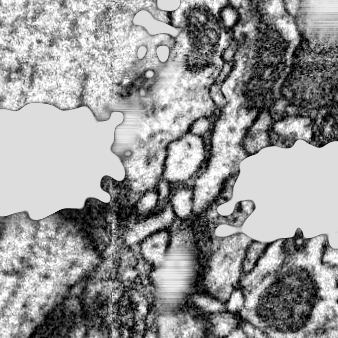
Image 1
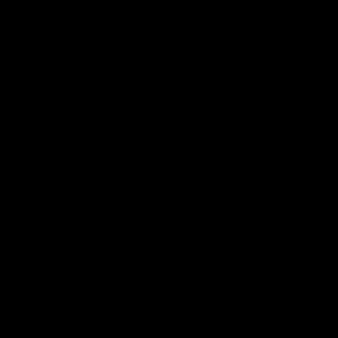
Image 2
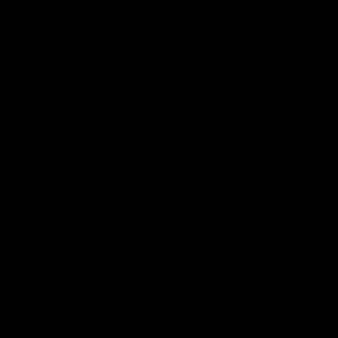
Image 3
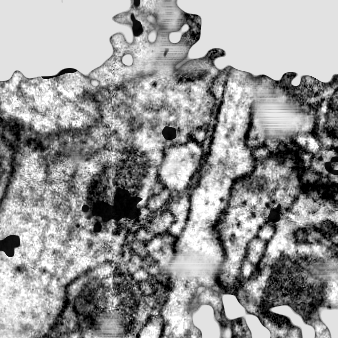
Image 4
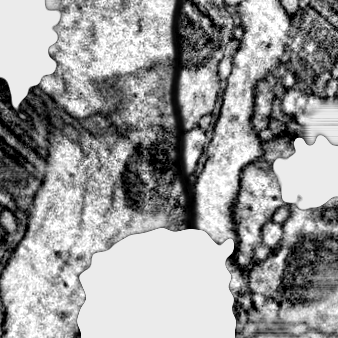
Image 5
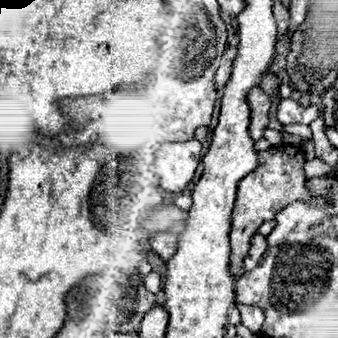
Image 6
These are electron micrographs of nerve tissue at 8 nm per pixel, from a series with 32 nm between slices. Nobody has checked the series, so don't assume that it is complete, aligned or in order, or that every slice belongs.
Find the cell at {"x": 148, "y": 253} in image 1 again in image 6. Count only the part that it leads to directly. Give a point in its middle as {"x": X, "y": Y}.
{"x": 164, "y": 243}

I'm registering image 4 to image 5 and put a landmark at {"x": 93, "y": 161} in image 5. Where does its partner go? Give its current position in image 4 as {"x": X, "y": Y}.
{"x": 59, "y": 176}

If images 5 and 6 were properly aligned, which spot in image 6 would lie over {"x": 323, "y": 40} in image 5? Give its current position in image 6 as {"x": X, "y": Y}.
{"x": 316, "y": 53}

